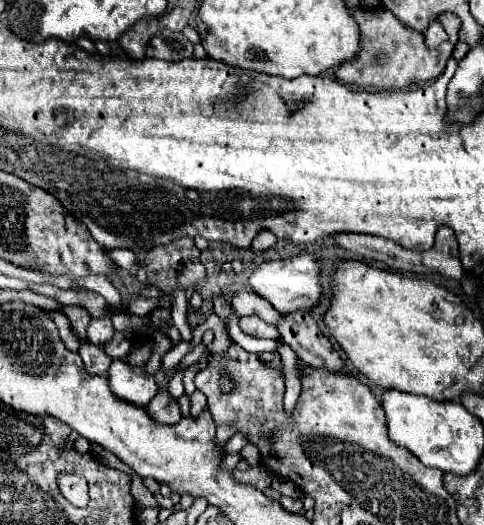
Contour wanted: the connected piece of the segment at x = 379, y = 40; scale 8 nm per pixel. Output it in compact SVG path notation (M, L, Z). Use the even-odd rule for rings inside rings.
M386 7L354 9L352 17L360 27L360 53L354 59L344 61L336 69L336 77L344 83L352 83L358 87L376 87L386 91L406 89L410 85L426 83L440 77L446 69L448 59L452 57L454 45L458 43L461 27L461 21L456 15L449 12L441 14L439 20L449 38L440 47L430 49L426 47L424 37L420 33L414 33L412 29L404 27Z

